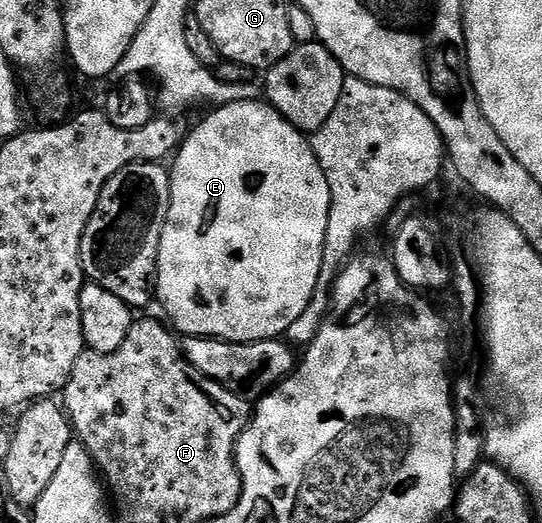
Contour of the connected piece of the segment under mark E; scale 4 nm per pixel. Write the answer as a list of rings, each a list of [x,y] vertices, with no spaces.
[[[234,101],[231,105],[212,108],[203,122],[196,124],[187,134],[186,141],[174,154],[171,174],[171,202],[169,215],[161,235],[159,248],[159,272],[157,274],[157,301],[163,304],[171,316],[170,324],[180,334],[189,337],[213,337],[217,341],[274,341],[282,338],[293,327],[294,321],[309,307],[321,275],[325,227],[329,227],[331,192],[329,179],[321,171],[316,146],[306,136],[291,126],[269,103],[258,101]]]

